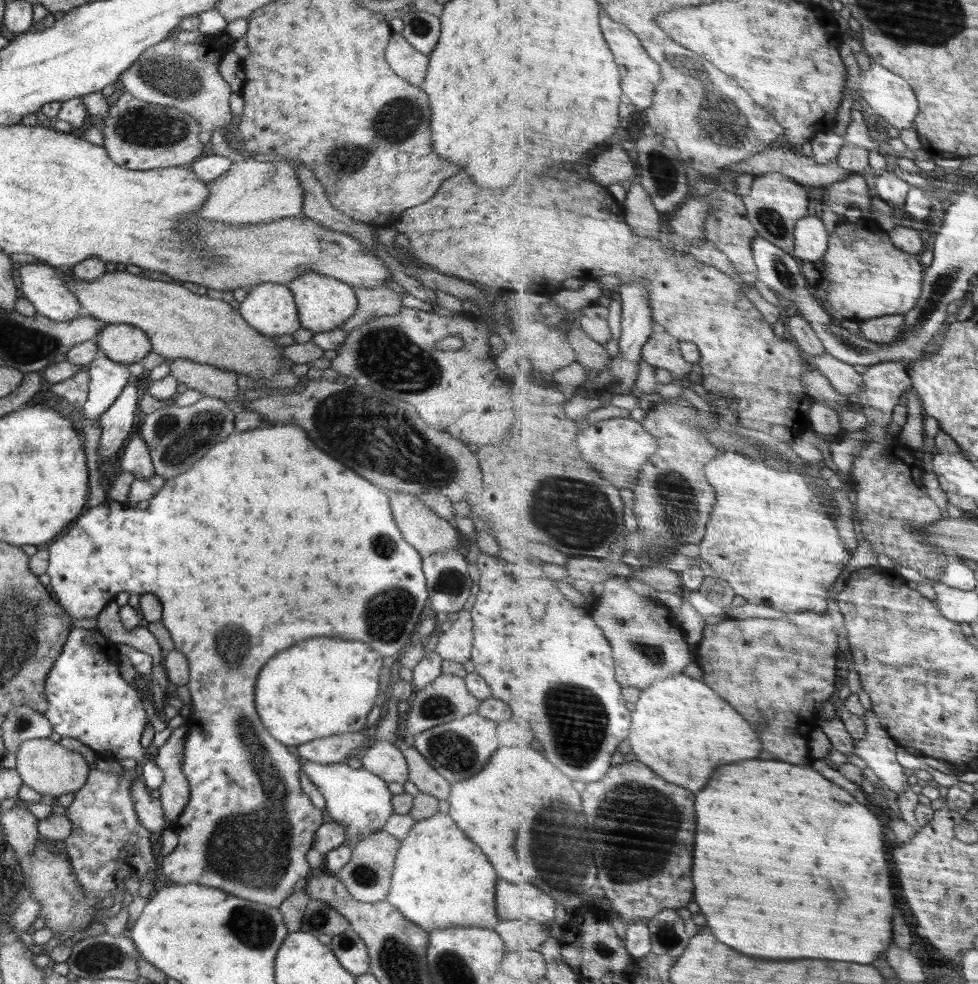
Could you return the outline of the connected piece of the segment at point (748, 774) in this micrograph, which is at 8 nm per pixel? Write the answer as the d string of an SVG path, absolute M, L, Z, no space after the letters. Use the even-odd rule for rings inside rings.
M752 760L752 762L738 762L738 764L732 764L732 766L724 766L724 768L722 768L722 770L720 770L720 774L718 774L718 778L714 778L714 780L712 780L712 786L708 786L708 790L702 790L702 792L700 792L700 794L698 794L698 800L696 800L696 808L698 808L698 814L700 814L700 834L698 834L698 848L696 848L696 874L694 874L694 876L696 876L696 898L695 898L695 900L698 900L698 902L700 902L700 906L702 906L702 912L704 912L704 914L706 914L706 916L708 916L708 920L710 920L710 926L712 926L712 930L716 930L716 936L718 936L718 938L720 938L720 940L722 940L722 942L726 942L726 944L730 944L730 946L734 946L734 948L738 948L738 950L742 950L742 952L746 952L746 954L752 954L752 956L766 956L766 958L832 958L832 960L850 960L850 962L862 962L862 964L872 964L872 962L874 962L874 960L876 960L876 958L880 958L880 956L882 956L882 952L886 952L886 950L888 950L888 946L890 946L890 944L892 944L892 940L894 940L894 906L896 906L896 898L894 898L894 892L892 892L892 870L890 870L890 866L888 866L888 862L886 862L886 842L884 842L884 826L882 826L882 822L880 822L880 818L878 818L878 816L876 816L876 814L874 814L874 812L872 812L872 810L870 810L870 808L868 808L868 806L866 806L866 804L862 804L862 802L858 802L858 800L856 800L856 796L854 796L854 794L852 794L852 792L848 792L848 790L846 790L846 788L842 788L842 786L838 786L838 784L836 784L836 782L832 782L832 780L828 780L828 778L826 778L826 776L824 776L824 774L820 774L820 772L818 772L818 770L814 770L814 768L810 768L810 766L796 766L796 764L792 764L792 762L782 762L782 760ZM816 804L828 804L828 810L832 810L832 808L834 808L834 812L836 812L836 816L834 816L834 818L824 818L824 816L822 816L822 814L824 814L824 812L826 812L826 810L822 810L822 808L818 808L818 810L816 810L816 812L818 812L818 820L820 820L820 822L822 822L822 820L824 820L824 824L822 824L822 826L820 826L820 824L814 824L814 822L810 822L810 820L808 820L808 814L806 814L806 812L808 812L808 808L812 808L812 806L816 806ZM786 914L790 914L790 916L802 916L802 918L808 918L808 922L824 922L824 924L822 924L822 926L820 926L820 930L818 930L818 934L814 934L814 936L808 936L808 938L804 938L804 936L786 936L786 934L778 934L778 932L772 932L772 924L774 924L774 922L778 922L778 918L776 918L776 916L786 916Z

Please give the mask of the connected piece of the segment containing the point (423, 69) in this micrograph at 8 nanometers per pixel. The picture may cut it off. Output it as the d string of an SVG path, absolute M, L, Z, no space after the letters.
M393 33L385 50L390 68L412 86L419 87L426 76L429 56L421 54L401 33Z

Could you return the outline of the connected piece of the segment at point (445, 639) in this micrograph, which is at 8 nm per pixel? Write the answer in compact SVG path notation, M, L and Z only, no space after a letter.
M462 609L459 617L452 621L452 627L445 632L440 632L436 651L442 660L454 660L464 664L471 659L473 649L473 620L470 611Z

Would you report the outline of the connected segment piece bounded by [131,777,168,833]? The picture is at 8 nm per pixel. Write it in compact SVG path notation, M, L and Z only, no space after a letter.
M141 778L132 780L131 798L133 810L138 816L138 822L152 832L164 832L168 826L164 822L161 804L150 794L150 790Z

